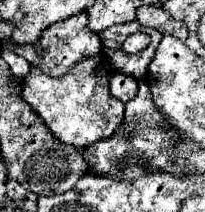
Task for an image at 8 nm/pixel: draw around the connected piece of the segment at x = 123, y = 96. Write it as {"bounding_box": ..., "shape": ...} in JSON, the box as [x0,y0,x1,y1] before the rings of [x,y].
{"bounding_box":[109,74,137,102],"shape":[[[113,74],[111,82],[109,82],[109,88],[111,88],[111,94],[115,98],[119,98],[121,102],[129,102],[135,94],[137,94],[137,80],[133,80],[131,76],[125,76],[125,74]]]}

